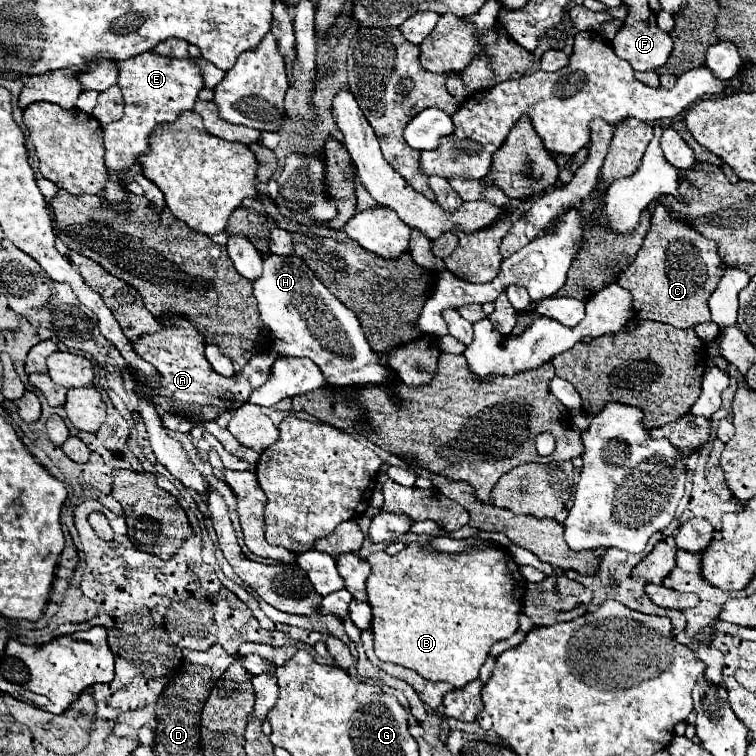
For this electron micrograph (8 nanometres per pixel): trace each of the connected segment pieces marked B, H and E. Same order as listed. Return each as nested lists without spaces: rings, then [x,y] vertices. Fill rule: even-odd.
[[[413,541],[401,553],[393,555],[393,557],[387,555],[385,551],[379,551],[379,553],[371,553],[367,557],[367,561],[371,563],[371,575],[367,579],[367,603],[373,609],[373,625],[371,625],[371,631],[373,631],[373,649],[375,649],[375,655],[381,661],[403,665],[407,669],[419,671],[419,675],[423,675],[423,679],[429,679],[429,681],[447,681],[447,683],[455,685],[457,689],[461,689],[469,681],[475,681],[479,677],[479,669],[485,663],[485,659],[489,657],[491,645],[497,643],[497,641],[501,641],[501,639],[511,637],[519,629],[519,615],[523,613],[521,601],[523,601],[527,583],[523,583],[523,575],[519,571],[519,565],[513,561],[513,557],[509,555],[509,551],[505,547],[479,541],[479,549],[471,549],[471,551],[465,551],[465,553],[443,553],[443,551],[433,551],[431,545],[429,545],[429,541]]]
[[[269,255],[263,259],[263,275],[253,283],[253,293],[261,319],[273,335],[273,349],[279,355],[309,357],[333,387],[395,387],[391,381],[395,373],[391,373],[371,349],[357,315],[315,277],[303,259],[295,255]]]
[[[157,53],[137,55],[135,59],[119,61],[119,89],[125,99],[125,117],[103,127],[105,133],[105,165],[111,173],[135,165],[135,155],[147,149],[147,137],[163,121],[175,121],[183,111],[191,111],[197,93],[203,89],[203,71],[191,57],[175,59]]]

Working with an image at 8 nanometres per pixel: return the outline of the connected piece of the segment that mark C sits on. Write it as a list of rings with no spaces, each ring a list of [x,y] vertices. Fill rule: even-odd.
[[[657,203],[651,217],[651,229],[647,231],[635,261],[617,277],[617,283],[631,293],[633,311],[641,319],[687,329],[709,321],[707,299],[715,291],[723,267],[715,241],[705,239],[687,223],[673,221],[665,207]]]

